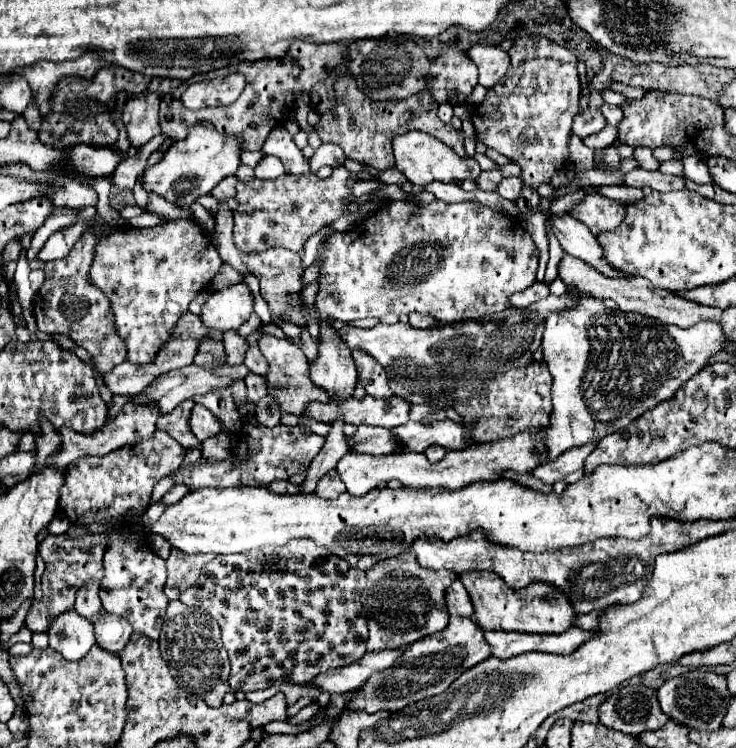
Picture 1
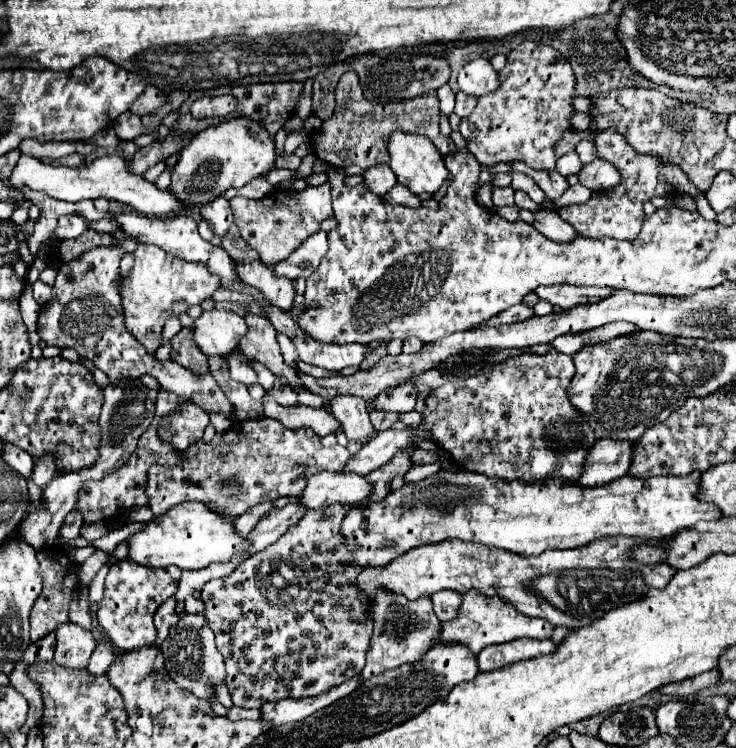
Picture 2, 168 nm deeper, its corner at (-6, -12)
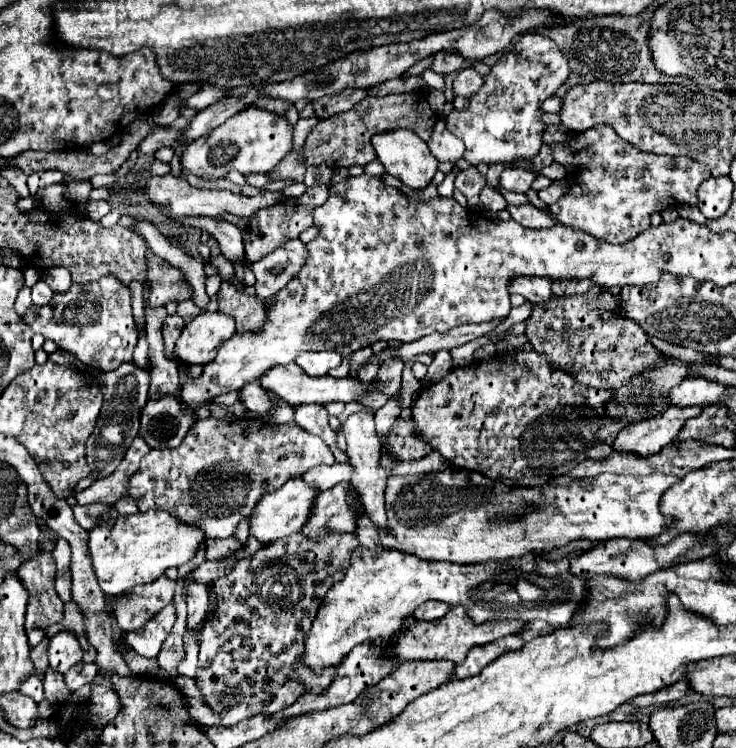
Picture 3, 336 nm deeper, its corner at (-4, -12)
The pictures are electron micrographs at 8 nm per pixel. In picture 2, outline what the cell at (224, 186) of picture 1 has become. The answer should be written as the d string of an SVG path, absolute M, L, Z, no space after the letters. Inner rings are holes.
M222 196L206 204L206 208L200 208L200 216L212 226L214 236L224 236L224 230L232 226L232 218L234 218L232 208L228 206L228 200Z

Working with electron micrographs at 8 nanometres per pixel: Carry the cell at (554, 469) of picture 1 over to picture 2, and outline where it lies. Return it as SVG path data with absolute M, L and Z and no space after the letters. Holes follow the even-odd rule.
M598 440L588 454L584 474L578 478L578 482L582 486L604 486L616 478L622 478L628 474L634 446L636 440Z

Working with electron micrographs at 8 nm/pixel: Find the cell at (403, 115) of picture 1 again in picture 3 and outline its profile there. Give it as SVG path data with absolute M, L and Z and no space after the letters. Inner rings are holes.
M406 92L406 94L388 94L382 98L370 96L364 98L362 102L358 102L354 108L346 110L346 112L338 112L326 120L320 120L312 132L306 138L304 144L304 154L308 158L300 160L300 152L290 152L282 164L278 164L278 168L274 168L274 172L270 172L270 176L274 180L280 178L294 178L296 182L304 180L304 172L308 166L318 166L318 164L328 164L332 168L332 162L338 168L352 168L352 166L364 166L368 162L372 162L374 156L374 148L370 138L378 132L388 132L388 130L396 130L396 128L410 128L414 130L422 140L430 140L434 124L438 122L438 116L430 110L430 104L426 100L424 92Z

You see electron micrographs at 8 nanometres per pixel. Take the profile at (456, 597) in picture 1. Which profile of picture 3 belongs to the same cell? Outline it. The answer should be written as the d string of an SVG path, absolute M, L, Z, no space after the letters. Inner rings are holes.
M430 602L430 604L420 604L414 612L414 616L418 616L416 620L436 620L440 616L444 616L450 610L448 604L442 602Z

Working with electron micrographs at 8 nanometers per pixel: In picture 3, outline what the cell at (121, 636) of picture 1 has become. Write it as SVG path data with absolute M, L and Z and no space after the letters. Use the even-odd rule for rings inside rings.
M78 662L78 664L74 664L74 668L70 668L70 672L64 674L66 686L70 690L76 690L84 684L90 684L96 676L98 676L98 666L94 662L90 662L90 664L88 662Z

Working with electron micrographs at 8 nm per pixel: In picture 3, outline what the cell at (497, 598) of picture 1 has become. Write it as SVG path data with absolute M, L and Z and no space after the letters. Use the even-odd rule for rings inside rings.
M454 606L438 620L416 622L412 628L408 628L398 638L398 644L394 644L392 652L400 660L452 660L456 664L462 664L462 660L466 660L466 652L470 652L470 648L494 642L494 640L510 636L510 634L518 634L522 630L524 630L524 622L520 622L520 620L496 620L496 622L486 622L486 624L474 624L466 616L462 606Z

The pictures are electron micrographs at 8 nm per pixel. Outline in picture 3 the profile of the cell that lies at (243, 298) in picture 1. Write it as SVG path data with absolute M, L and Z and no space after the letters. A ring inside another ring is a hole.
M204 312L186 324L178 342L176 358L182 364L208 364L218 354L218 348L234 336L234 318L222 312Z

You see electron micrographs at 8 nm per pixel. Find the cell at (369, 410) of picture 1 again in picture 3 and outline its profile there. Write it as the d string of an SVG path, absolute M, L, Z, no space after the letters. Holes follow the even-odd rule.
M258 382L244 384L240 400L248 408L248 412L252 412L256 416L266 416L272 410L272 400L268 398L266 392L262 392L262 386Z

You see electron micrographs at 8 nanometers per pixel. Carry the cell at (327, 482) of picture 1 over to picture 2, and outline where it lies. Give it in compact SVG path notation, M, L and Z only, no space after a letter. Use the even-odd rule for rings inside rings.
M332 504L332 508L326 508L324 512L306 512L306 516L288 528L276 544L246 560L244 566L240 566L244 568L240 576L234 572L228 580L210 580L200 592L204 614L216 634L216 648L224 656L224 684L230 690L234 706L260 708L266 702L282 698L318 696L320 692L328 692L354 678L356 672L364 668L364 652L368 650L368 640L372 636L372 612L368 604L356 598L358 592L352 588L352 580L356 580L360 568L354 564L352 554L344 544L344 536L340 534L344 516L346 510L340 504ZM268 572L270 576L280 572L288 580L288 586L276 590Z

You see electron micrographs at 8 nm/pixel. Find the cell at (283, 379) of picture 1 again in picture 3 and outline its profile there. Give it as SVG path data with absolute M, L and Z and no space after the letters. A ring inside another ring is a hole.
M222 282L218 296L220 312L234 316L238 332L258 332L262 328L262 320L266 320L264 300L238 290L230 282Z

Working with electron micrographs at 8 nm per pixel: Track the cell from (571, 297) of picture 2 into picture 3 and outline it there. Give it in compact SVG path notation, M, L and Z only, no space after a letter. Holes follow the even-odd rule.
M526 276L516 278L510 284L510 292L522 294L532 304L546 304L546 300L550 300L550 296L554 296L552 280L546 280L546 278L526 278Z

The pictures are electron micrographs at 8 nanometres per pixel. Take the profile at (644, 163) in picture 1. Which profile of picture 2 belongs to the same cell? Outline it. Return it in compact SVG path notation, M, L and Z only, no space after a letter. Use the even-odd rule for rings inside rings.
M600 130L594 138L594 144L598 148L598 158L614 164L622 178L620 184L610 190L592 192L592 198L588 202L558 208L560 218L566 220L570 226L574 226L580 236L588 236L588 238L610 236L616 240L634 240L644 222L644 210L642 210L644 202L652 200L654 196L690 194L692 198L698 198L700 194L704 194L690 182L690 178L684 174L680 166L664 164L656 156L644 156L634 152L634 148L616 130Z

